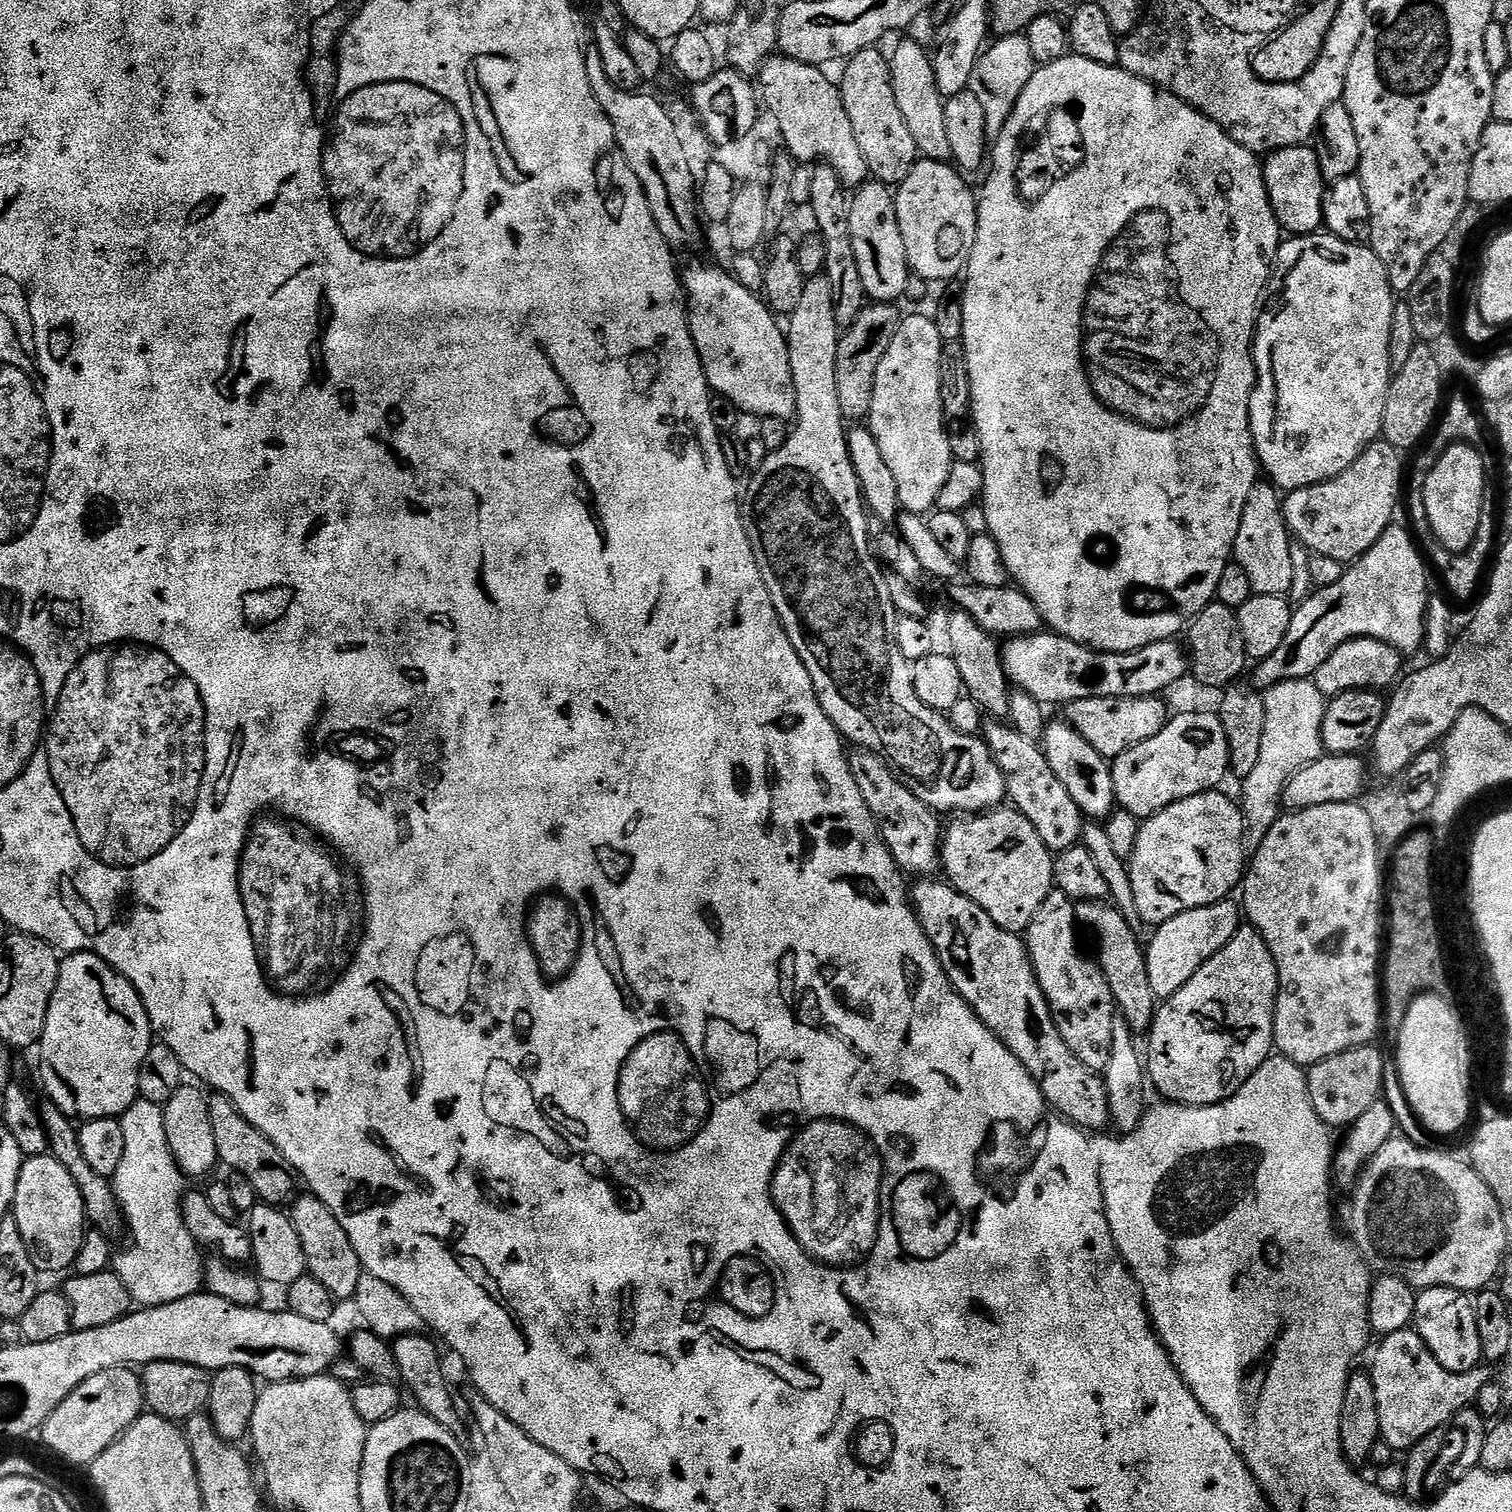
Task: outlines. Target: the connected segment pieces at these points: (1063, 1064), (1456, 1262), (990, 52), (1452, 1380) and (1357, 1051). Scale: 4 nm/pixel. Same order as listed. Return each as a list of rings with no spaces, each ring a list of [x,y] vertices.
[[[932,878],[917,879],[913,883],[916,885],[911,885],[910,899],[918,922],[926,938],[930,938],[940,959],[942,970],[946,970],[954,990],[976,1011],[976,1017],[1012,1051],[1014,1058],[1018,1058],[1018,1062],[1026,1066],[1030,1078],[1034,1078],[1038,1090],[1048,1101],[1049,1108],[1081,1130],[1107,1129],[1110,1119],[1107,1090],[1103,1079],[1097,1073],[1091,1072],[1085,1064],[1078,1062],[1074,1050],[1070,1050],[1070,1046],[1062,1042],[1058,1028],[1054,1026],[1050,1006],[1042,994],[1042,986],[1038,986],[1036,981],[1036,975],[1028,957],[1027,943],[1017,933],[1002,930],[1002,926],[998,926],[994,918],[990,918],[990,914],[986,914],[986,910],[978,906],[978,902],[966,898],[947,882],[935,884],[936,882]]]
[[[1393,1138],[1387,1140],[1382,1146],[1382,1150],[1378,1150],[1378,1154],[1374,1154],[1372,1161],[1365,1166],[1364,1171],[1360,1173],[1359,1180],[1354,1185],[1352,1194],[1352,1236],[1350,1235],[1350,1240],[1360,1251],[1360,1257],[1368,1263],[1368,1267],[1373,1273],[1397,1276],[1417,1290],[1456,1288],[1465,1294],[1475,1294],[1487,1289],[1493,1283],[1491,1280],[1495,1276],[1497,1279],[1501,1275],[1502,1265],[1505,1263],[1505,1261],[1503,1262],[1504,1251],[1508,1248],[1510,1234],[1504,1225],[1502,1210],[1498,1206],[1496,1195],[1490,1190],[1490,1186],[1486,1186],[1486,1182],[1467,1159],[1459,1160],[1458,1157],[1451,1156],[1448,1152],[1431,1152],[1430,1149],[1419,1148],[1418,1145],[1411,1144],[1408,1140]]]
[[[1022,34],[993,39],[980,53],[978,66],[974,66],[974,74],[968,87],[982,106],[982,114],[986,118],[986,138],[989,142],[995,142],[1002,134],[1018,98],[1022,98],[1022,90],[1026,90],[1026,82],[1030,82],[1037,67],[1034,54],[1030,54],[1030,42],[1026,42]]]
[[[1407,1328],[1395,1331],[1394,1334],[1383,1337],[1372,1358],[1372,1368],[1369,1375],[1372,1377],[1375,1388],[1375,1404],[1378,1412],[1378,1422],[1381,1441],[1388,1445],[1394,1452],[1406,1452],[1417,1444],[1428,1433],[1439,1431],[1444,1424],[1455,1417],[1457,1412],[1475,1403],[1478,1391],[1483,1386],[1493,1383],[1496,1372],[1491,1365],[1479,1364],[1466,1372],[1452,1372],[1441,1365],[1429,1347],[1415,1329]]]
[[[1376,1046],[1351,1048],[1342,1054],[1334,1054],[1322,1062],[1311,1065],[1306,1072],[1308,1078],[1308,1093],[1310,1102],[1318,1114],[1321,1122],[1329,1129],[1347,1129],[1370,1106],[1374,1106],[1380,1099],[1380,1087],[1384,1084],[1384,1060]]]

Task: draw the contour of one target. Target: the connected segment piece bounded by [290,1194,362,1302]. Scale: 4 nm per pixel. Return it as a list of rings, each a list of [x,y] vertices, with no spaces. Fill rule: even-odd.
[[[303,1195],[291,1201],[290,1215],[306,1254],[307,1275],[318,1278],[318,1282],[330,1290],[333,1301],[351,1301],[362,1275],[358,1254],[354,1254],[354,1246],[350,1246],[350,1238],[346,1238],[346,1230],[342,1230],[335,1214],[317,1196]]]

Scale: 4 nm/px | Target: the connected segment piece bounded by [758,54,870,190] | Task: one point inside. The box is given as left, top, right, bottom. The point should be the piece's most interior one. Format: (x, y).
(807, 109)

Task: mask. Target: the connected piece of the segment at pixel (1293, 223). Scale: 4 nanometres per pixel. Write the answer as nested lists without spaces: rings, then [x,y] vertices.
[[[1315,147],[1283,148],[1271,153],[1263,161],[1262,167],[1270,206],[1278,218],[1281,229],[1292,236],[1307,236],[1315,233],[1324,223],[1326,187],[1324,175],[1318,166]]]

